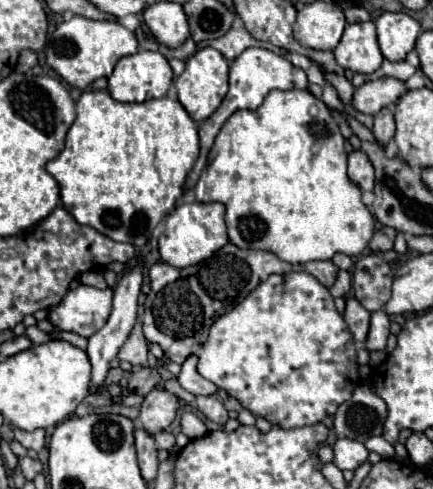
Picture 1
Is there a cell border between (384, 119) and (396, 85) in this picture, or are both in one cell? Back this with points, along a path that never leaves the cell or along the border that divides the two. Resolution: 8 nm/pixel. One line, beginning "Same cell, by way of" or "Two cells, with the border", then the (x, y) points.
Two cells, with the border (373, 115), (376, 115), (378, 112), (380, 112), (380, 110), (382, 110), (382, 108), (385, 108), (386, 106), (393, 106)

